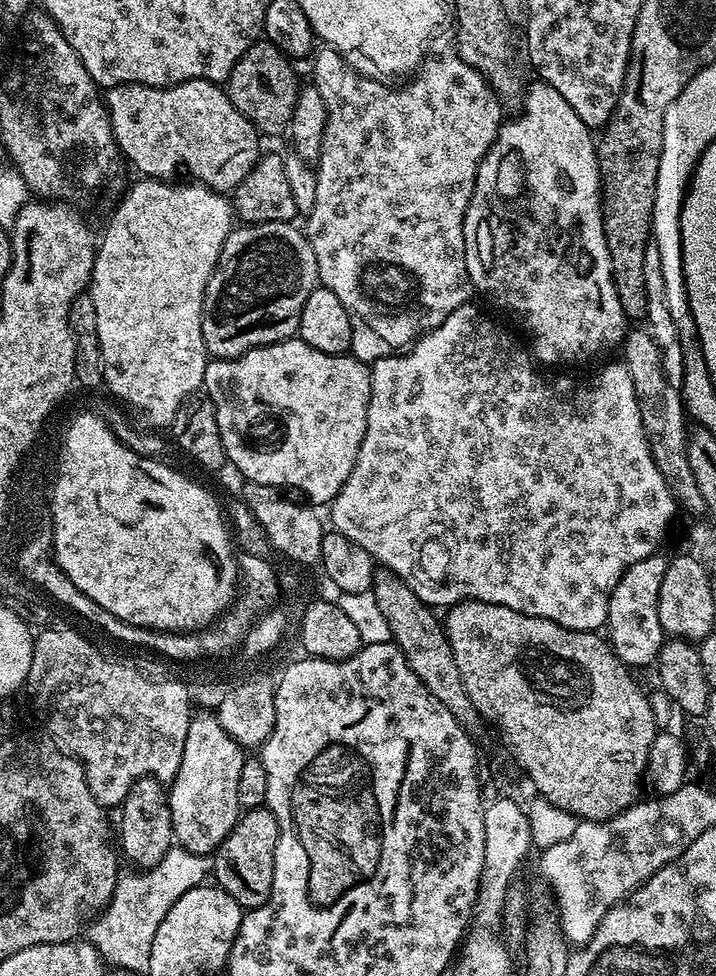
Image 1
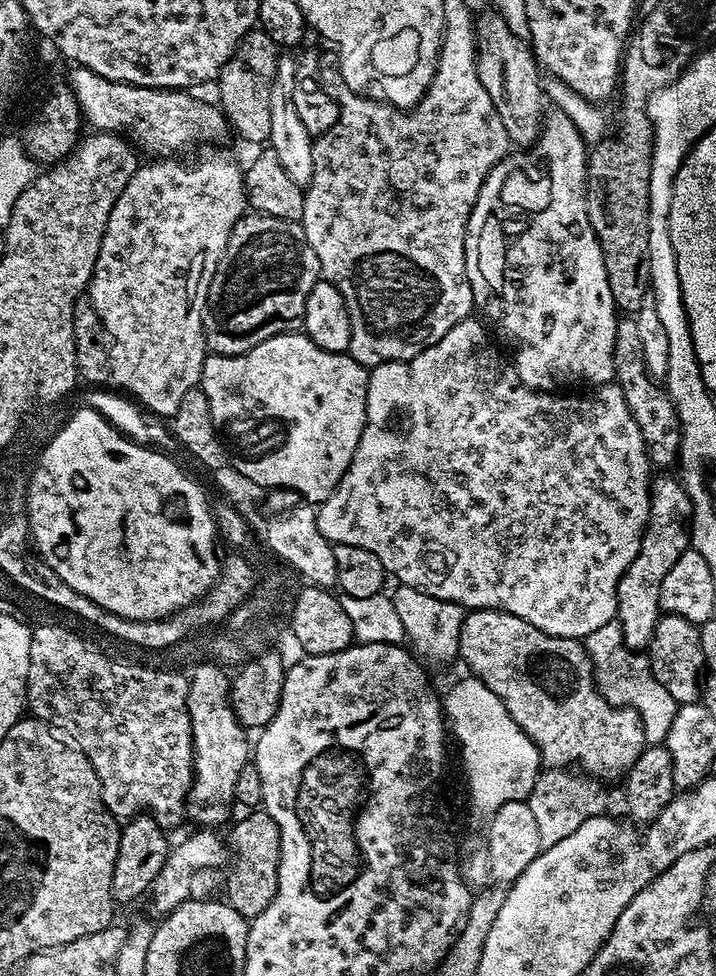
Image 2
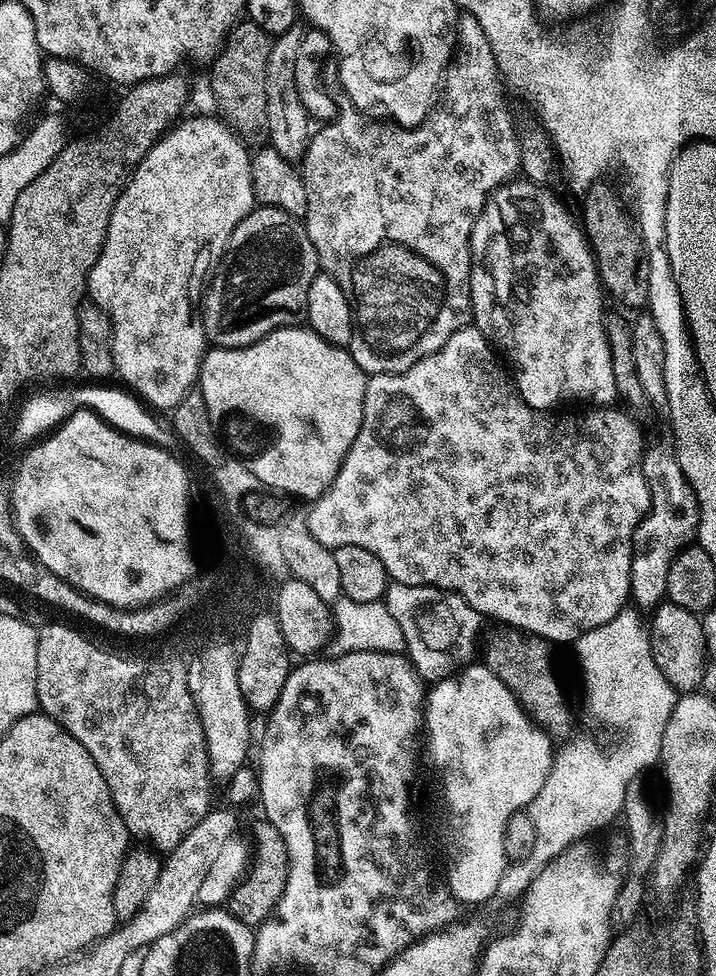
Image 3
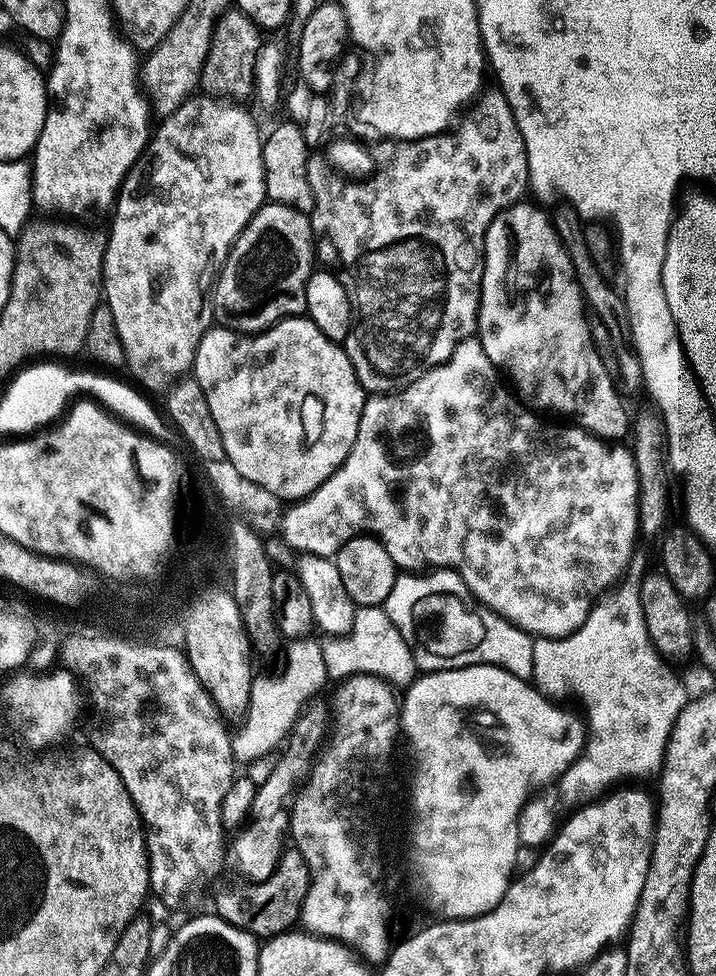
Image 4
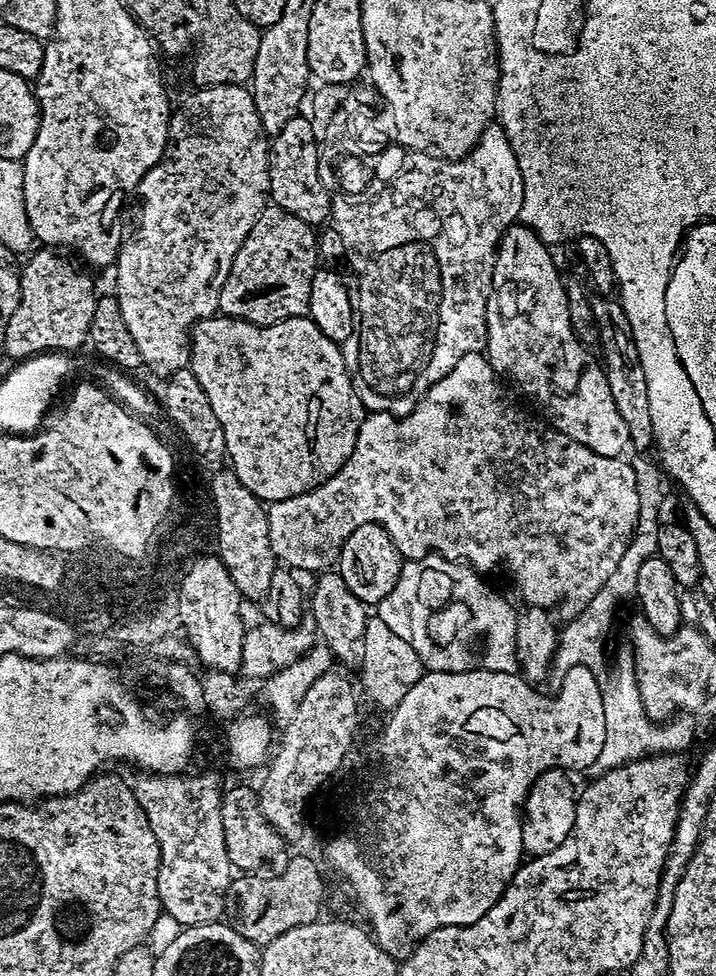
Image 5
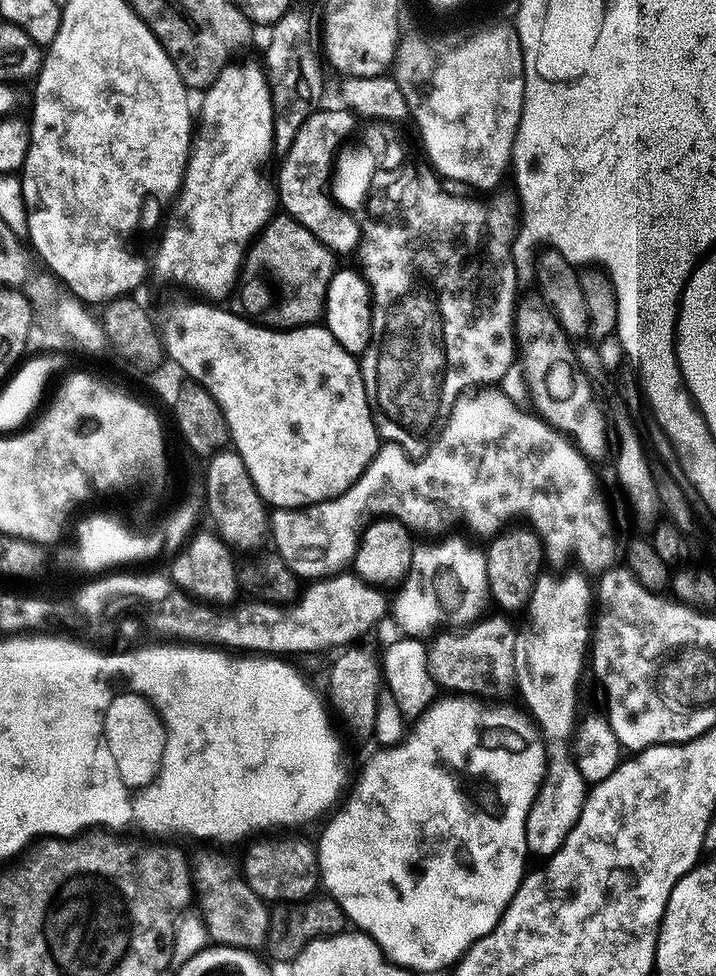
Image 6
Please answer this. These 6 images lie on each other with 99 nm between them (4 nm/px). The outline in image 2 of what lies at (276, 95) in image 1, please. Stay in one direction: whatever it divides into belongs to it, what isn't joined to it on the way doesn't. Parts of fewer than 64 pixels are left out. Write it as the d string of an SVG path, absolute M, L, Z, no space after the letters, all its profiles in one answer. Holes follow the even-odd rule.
M259 30L250 31L236 47L226 66L222 66L218 77L220 111L228 119L231 131L237 132L242 139L249 140L252 144L263 145L271 138L270 92L281 55L281 49L274 38L270 38L270 34Z

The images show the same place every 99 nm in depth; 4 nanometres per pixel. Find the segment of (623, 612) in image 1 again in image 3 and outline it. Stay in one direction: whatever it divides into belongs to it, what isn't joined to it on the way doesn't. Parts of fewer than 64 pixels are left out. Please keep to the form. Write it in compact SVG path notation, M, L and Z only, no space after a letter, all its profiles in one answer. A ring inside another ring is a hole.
M649 443L642 458L642 474L648 483L650 502L647 514L641 518L632 536L630 566L630 596L640 610L655 609L667 597L666 578L670 574L670 562L674 562L681 548L689 547L697 539L700 531L700 507L694 490L686 474L682 474L682 466L678 466L675 451L665 444Z

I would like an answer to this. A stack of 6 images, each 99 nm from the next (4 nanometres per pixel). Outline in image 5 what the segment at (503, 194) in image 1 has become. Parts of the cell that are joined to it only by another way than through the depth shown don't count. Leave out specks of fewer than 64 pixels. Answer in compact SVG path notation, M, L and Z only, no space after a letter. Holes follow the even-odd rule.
M522 223L511 224L504 231L504 236L500 239L500 248L496 252L496 269L494 270L494 278L492 279L492 295L488 297L488 313L486 314L486 322L488 323L488 342L486 345L488 365L497 374L504 375L505 372L545 412L545 414L543 413L545 417L553 416L553 420L550 420L551 427L557 428L559 432L566 434L570 438L574 438L574 442L582 442L582 446L594 450L594 454L623 457L625 455L624 451L628 452L630 448L630 431L627 430L624 419L618 414L618 409L614 404L614 397L610 394L610 387L603 363L597 357L595 360L580 345L580 340L576 337L575 330L572 329L572 312L568 309L568 292L564 289L564 280L560 277L559 270L556 269L556 260L552 257L552 252L553 249L540 240L534 230L530 230Z

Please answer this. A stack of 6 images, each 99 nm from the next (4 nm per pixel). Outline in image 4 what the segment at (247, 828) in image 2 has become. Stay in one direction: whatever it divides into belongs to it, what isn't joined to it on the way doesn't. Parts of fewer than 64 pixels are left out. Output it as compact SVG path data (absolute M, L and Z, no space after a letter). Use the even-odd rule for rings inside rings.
M294 846L285 847L268 878L245 885L245 888L222 893L216 900L215 915L222 917L230 926L240 928L257 938L281 936L300 919L300 907L304 904L308 889L306 858L302 858L302 854Z

